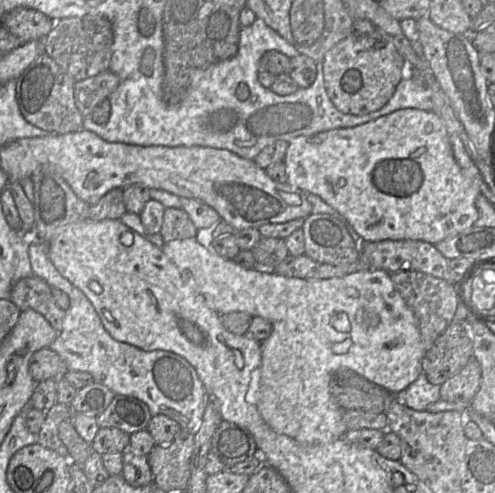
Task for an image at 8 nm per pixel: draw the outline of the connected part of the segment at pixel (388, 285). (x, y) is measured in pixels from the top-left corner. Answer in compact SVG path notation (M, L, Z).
M198 234L195 238L172 240L164 243L161 250L179 269L181 278L189 283L203 297L210 309L220 315L232 312L244 312L252 317L261 317L271 324L272 332L270 336L260 343L261 364L259 369L261 376L256 407L262 419L275 432L287 435L302 444L308 445L328 444L344 437L344 434L347 432L347 427L342 419L344 410L336 403L331 393L331 387L333 383L335 383L335 373L339 370L354 371L368 381L375 383L394 395L404 391L422 372L422 360L425 356L425 346L421 339L418 321L412 310L407 306L403 298L395 289L390 273L384 270L373 269L353 272L342 277L328 279L285 277L272 272L272 270L260 269L258 266L246 269L235 263L232 259L225 259L213 252L209 246L210 242L206 238L202 240L200 237L201 236Z

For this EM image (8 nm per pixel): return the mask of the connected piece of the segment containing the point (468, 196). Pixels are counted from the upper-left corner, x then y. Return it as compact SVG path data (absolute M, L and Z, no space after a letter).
M406 108L394 111L373 121L349 128L338 128L320 132L310 136L298 136L288 143L284 157L288 183L300 189L319 196L324 202L337 210L352 225L357 234L368 242L382 240L421 240L437 244L447 237L457 235L474 226L479 214L475 201L479 191L471 180L466 178L457 164L449 140L446 126L442 119L433 111Z

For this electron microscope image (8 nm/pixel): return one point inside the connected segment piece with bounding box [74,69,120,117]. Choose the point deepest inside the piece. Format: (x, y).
(88, 92)

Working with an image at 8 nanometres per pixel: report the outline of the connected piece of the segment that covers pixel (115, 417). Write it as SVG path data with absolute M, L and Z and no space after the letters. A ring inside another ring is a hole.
M115 395L96 420L99 428L118 428L131 435L145 430L151 418L149 408L144 402L132 396Z

